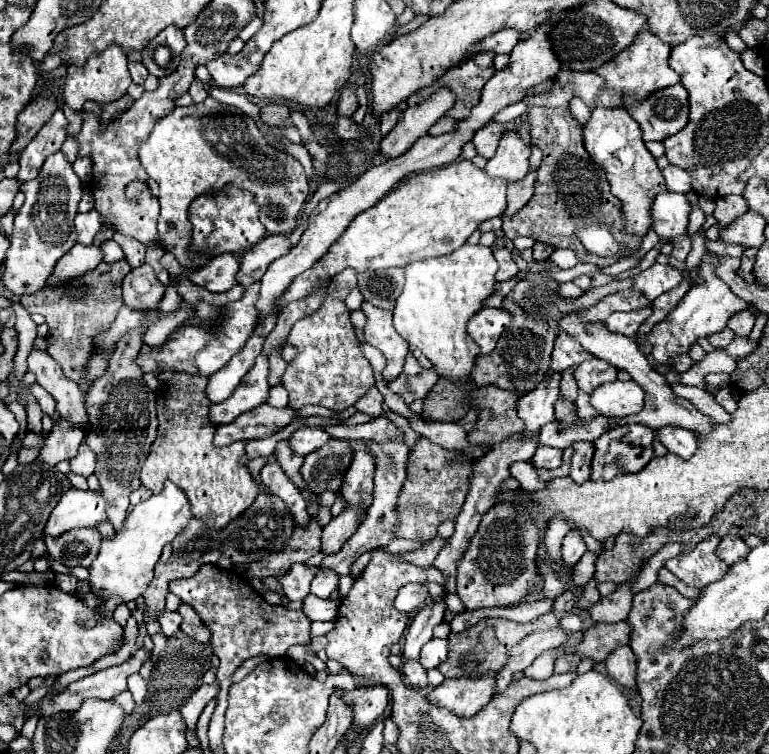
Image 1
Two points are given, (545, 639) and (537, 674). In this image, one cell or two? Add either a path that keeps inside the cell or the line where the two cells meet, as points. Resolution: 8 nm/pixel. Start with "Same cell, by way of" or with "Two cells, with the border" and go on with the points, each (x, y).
Two cells, with the border (524, 672), (545, 651), (551, 651), (551, 649), (564, 646)

